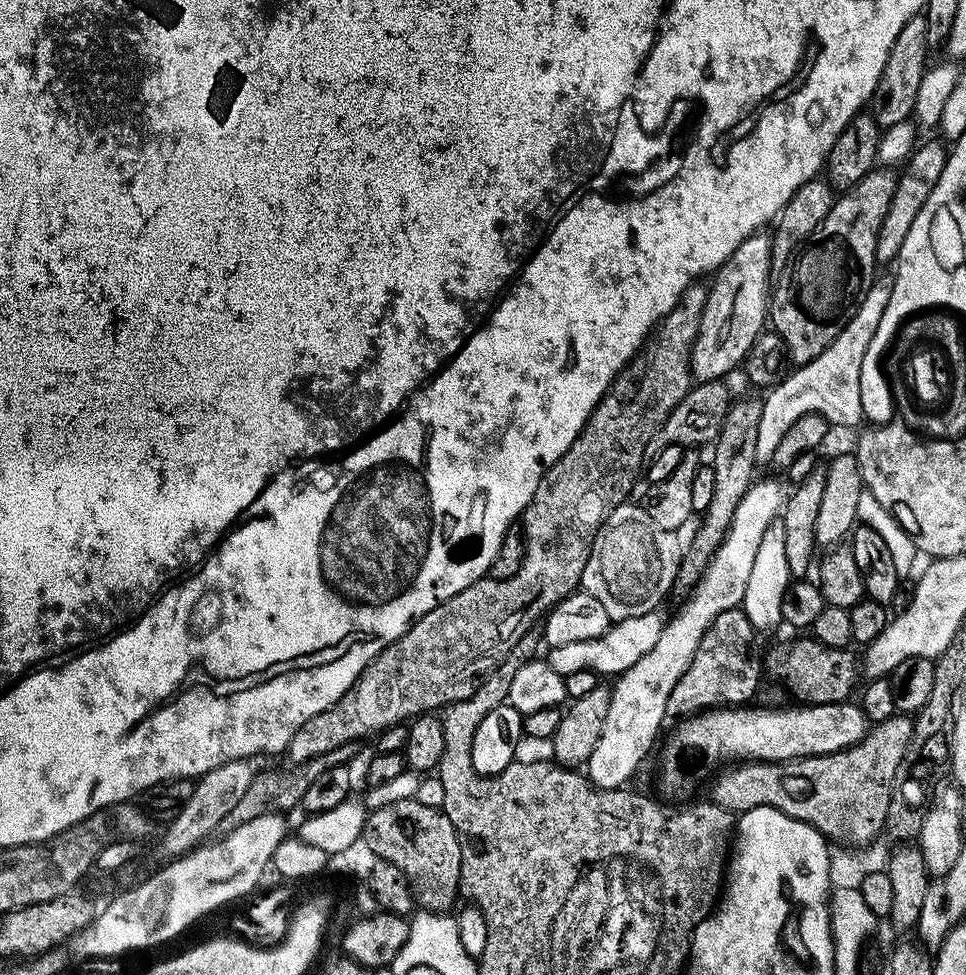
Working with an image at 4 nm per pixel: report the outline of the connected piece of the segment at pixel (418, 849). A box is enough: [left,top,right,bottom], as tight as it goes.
[363,799,462,914]

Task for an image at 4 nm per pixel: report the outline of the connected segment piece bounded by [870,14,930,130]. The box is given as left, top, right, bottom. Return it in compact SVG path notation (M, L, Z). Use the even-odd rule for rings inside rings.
M923 14L910 18L898 38L894 38L894 46L890 46L890 58L886 58L886 66L882 70L882 78L878 78L878 86L870 101L870 115L876 119L881 130L890 126L898 126L914 113L914 102L918 98L918 86L922 86L922 78L929 67L930 49L926 38L926 18Z

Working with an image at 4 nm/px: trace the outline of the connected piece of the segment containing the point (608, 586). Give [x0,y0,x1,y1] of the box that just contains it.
[580,503,682,622]

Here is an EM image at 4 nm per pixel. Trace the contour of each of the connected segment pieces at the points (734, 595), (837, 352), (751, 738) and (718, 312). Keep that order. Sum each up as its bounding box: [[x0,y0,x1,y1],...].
[[586,478,786,790],[757,283,891,461],[660,702,870,792],[692,234,772,381]]

